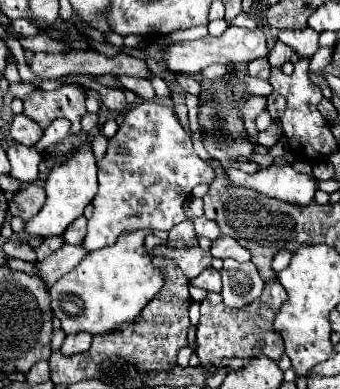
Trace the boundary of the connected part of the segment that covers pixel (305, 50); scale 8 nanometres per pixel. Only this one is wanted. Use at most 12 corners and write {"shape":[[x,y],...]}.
{"shape":[[313,29],[279,31],[279,41],[299,57],[313,57],[319,33]]}

